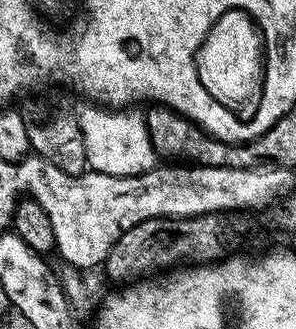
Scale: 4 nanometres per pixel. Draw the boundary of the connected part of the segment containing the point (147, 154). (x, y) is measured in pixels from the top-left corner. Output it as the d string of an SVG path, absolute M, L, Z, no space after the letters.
M86 104L85 110L77 113L83 139L87 147L89 169L112 177L139 177L158 168L159 158L153 150L145 118L137 111L110 111L96 104Z

